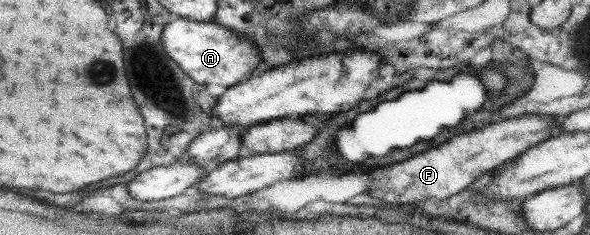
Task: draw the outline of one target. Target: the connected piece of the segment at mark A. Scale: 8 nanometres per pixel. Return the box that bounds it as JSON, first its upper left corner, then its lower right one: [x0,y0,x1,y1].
[160,16,259,88]

